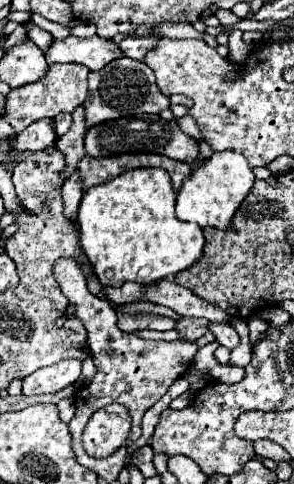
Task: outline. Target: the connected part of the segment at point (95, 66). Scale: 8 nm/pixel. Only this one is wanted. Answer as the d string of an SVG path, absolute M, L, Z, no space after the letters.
M69 35L67 39L53 39L51 47L45 53L49 65L79 63L89 67L89 71L99 71L119 57L123 57L121 49L111 39L103 39L99 35L93 35L89 39L73 35Z

